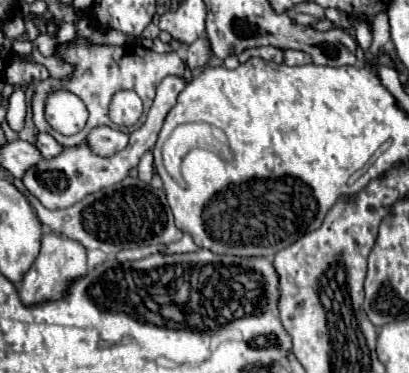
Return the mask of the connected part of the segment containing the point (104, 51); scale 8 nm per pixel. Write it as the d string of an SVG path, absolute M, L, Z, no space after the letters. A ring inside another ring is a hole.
M83 17L77 25L77 37L73 41L67 41L67 43L61 43L57 49L55 49L55 57L59 57L63 63L71 65L71 75L69 79L57 79L57 77L47 77L43 81L37 81L35 83L35 91L33 91L33 99L31 99L31 107L33 107L33 123L39 131L45 131L49 135L53 135L57 139L59 145L79 145L85 141L85 137L89 135L91 129L99 127L99 125L107 125L107 127L117 127L109 115L107 115L107 109L109 109L109 99L113 97L113 93L117 89L133 89L141 97L143 105L145 105L145 115L155 99L155 91L159 87L159 83L173 75L173 77L181 77L183 71L185 71L185 63L183 59L179 57L179 53L175 51L169 51L169 53L153 53L151 49L145 49L137 43L129 43L129 45L123 45L123 47L115 47L115 45L107 45L107 43L93 43L91 41L91 33L93 33L93 21L89 17ZM53 85L63 85L67 87L69 91L73 91L77 97L81 97L89 109L89 121L87 121L87 127L83 131L79 131L77 135L73 137L65 137L61 133L57 133L43 117L43 103L45 103L45 97L47 93L53 89Z

